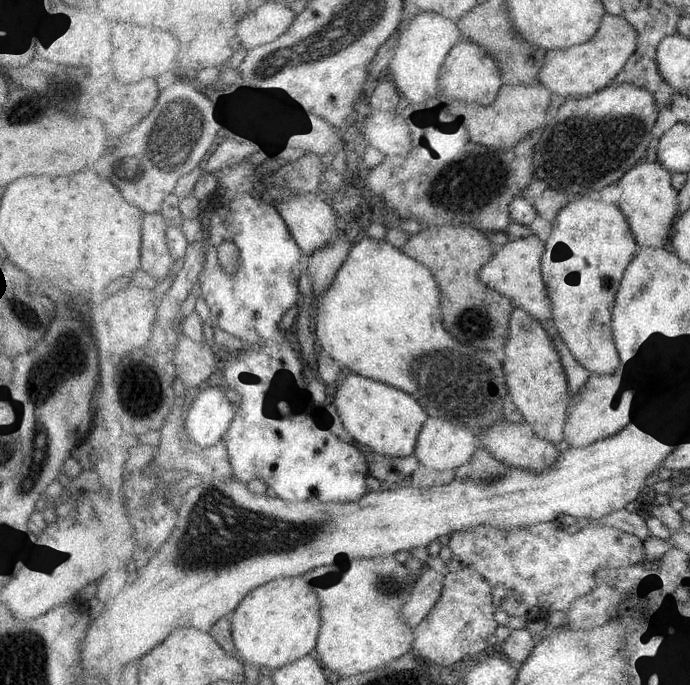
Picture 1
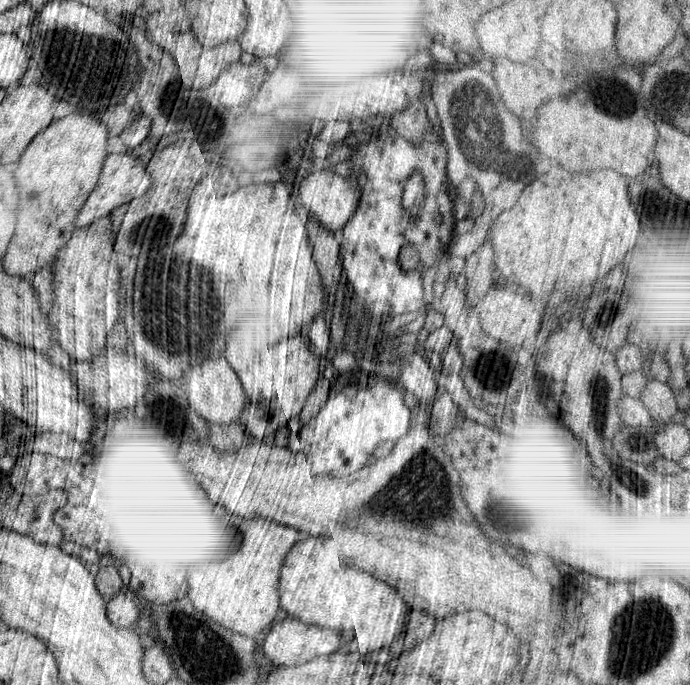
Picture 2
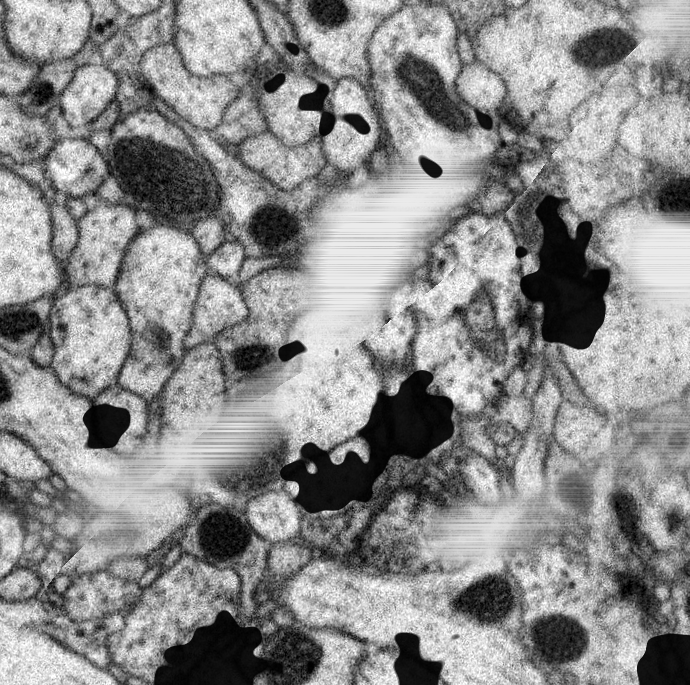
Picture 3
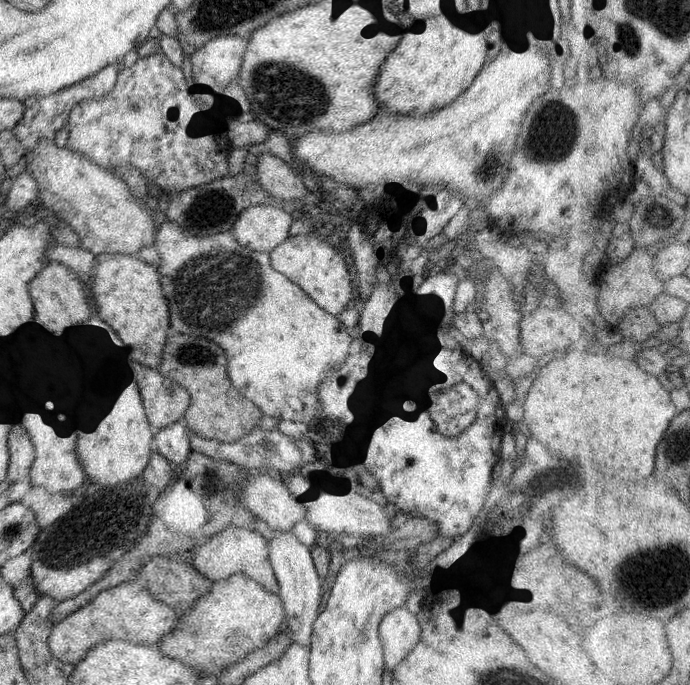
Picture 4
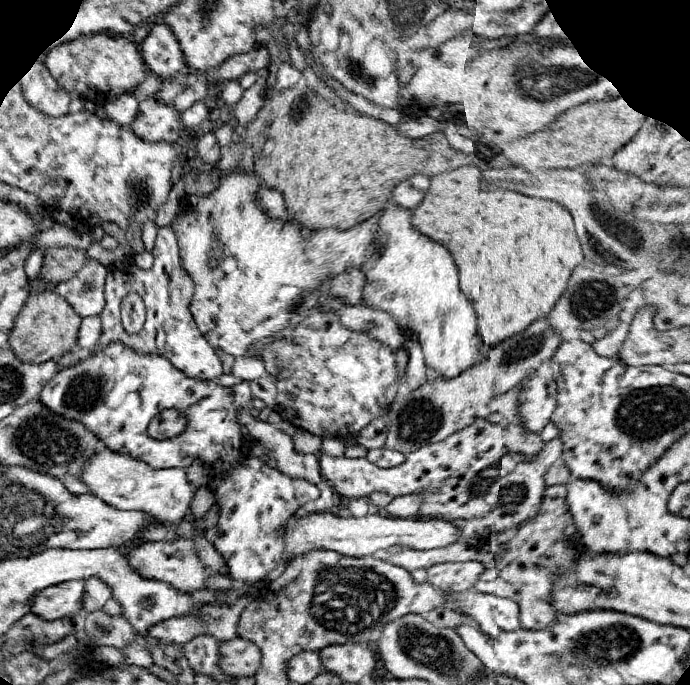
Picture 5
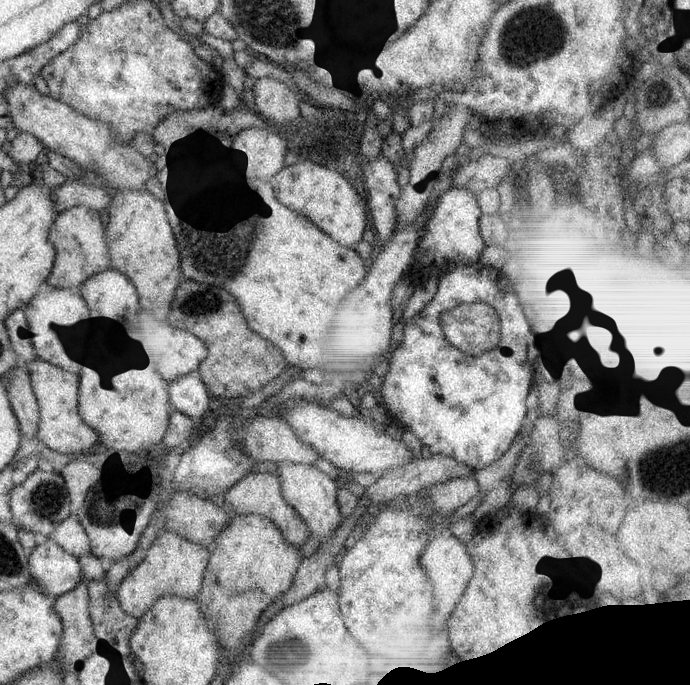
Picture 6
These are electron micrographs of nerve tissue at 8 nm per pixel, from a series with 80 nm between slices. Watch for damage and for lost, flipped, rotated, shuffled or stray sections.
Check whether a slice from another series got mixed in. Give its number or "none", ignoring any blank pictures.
5

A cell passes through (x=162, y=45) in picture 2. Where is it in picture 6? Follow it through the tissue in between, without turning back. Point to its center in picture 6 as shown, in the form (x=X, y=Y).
(x=257, y=493)

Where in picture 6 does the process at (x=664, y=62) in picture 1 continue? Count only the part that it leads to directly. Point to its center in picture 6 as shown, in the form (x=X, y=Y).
(x=55, y=571)

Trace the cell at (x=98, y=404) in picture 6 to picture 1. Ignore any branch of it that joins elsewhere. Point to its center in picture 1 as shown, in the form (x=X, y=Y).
(x=591, y=249)

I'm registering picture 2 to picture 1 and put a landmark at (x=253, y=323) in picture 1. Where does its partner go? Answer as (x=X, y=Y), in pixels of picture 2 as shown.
(x=384, y=308)

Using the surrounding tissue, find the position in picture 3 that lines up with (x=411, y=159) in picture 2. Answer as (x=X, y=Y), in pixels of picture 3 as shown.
(x=478, y=268)

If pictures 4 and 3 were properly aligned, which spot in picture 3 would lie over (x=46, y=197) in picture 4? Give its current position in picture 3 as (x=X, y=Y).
(x=91, y=514)

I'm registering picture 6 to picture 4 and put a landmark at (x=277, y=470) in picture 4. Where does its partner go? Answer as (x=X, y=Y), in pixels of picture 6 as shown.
(x=308, y=415)

